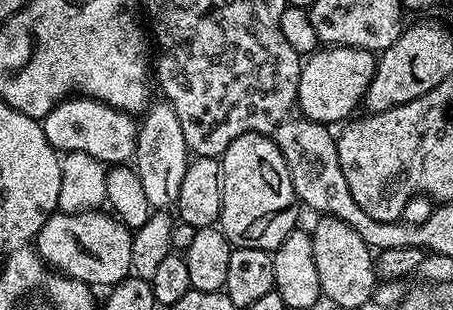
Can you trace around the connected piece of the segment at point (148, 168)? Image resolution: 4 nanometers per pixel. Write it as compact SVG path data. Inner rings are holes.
M155 100L143 114L133 158L134 168L142 181L151 208L162 211L175 206L184 181L184 171L190 162L190 152L184 142L184 131L181 130L176 111L169 101Z

